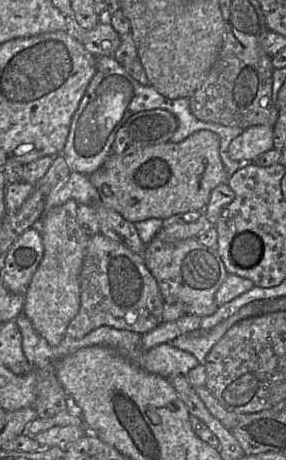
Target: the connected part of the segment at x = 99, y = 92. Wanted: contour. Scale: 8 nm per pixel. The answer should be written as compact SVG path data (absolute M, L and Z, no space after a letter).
M96 56L96 73L72 118L70 131L62 151L71 174L47 196L45 212L69 200L74 200L78 205L86 206L94 206L100 202L98 191L91 184L89 176L97 171L112 153L116 134L124 123L134 114L154 109L167 110L177 118L178 127L170 142L180 143L200 130L212 131L220 138L219 154L229 176L247 164L232 160L228 154L229 144L245 129L203 122L192 114L189 98L166 98L151 85L143 86L133 79L125 71L124 66L115 60L115 57Z

